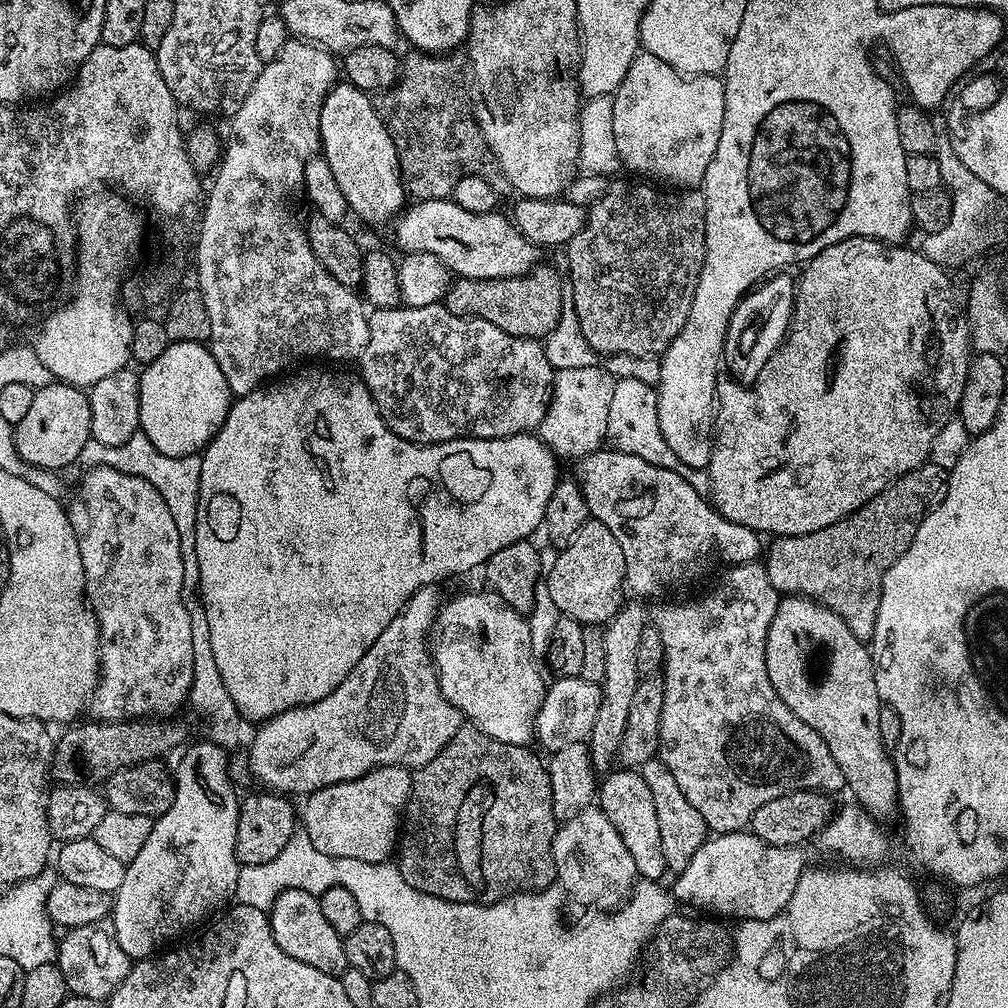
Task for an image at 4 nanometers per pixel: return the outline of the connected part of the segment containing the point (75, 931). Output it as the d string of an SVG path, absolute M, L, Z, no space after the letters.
M111 919L67 929L59 937L54 962L62 970L62 978L71 995L103 1001L107 1001L108 997L114 994L114 990L120 985L122 978L126 978L134 963L126 954L126 950L118 946Z

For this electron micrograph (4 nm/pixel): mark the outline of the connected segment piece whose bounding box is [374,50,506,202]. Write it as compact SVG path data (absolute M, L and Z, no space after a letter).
M409 51L409 56L403 57L400 66L400 76L393 88L379 93L375 97L376 113L384 120L388 133L398 154L400 177L404 180L405 193L413 201L447 200L451 197L454 186L462 182L462 178L481 176L500 190L505 187L504 171L498 166L494 154L488 149L488 143L480 135L480 125L476 123L473 105L468 105L468 92L464 89L466 76L462 64L452 54L433 54L431 52Z

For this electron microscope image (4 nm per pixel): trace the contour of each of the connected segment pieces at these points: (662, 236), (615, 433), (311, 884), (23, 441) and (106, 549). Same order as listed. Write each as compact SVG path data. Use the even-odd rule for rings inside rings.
M613 179L608 185L606 194L598 198L587 209L584 225L578 234L567 244L568 252L568 275L566 280L573 284L574 290L574 312L577 314L578 324L582 334L585 335L586 342L590 344L597 354L605 357L612 355L634 355L659 357L670 346L674 338L686 326L686 318L690 314L690 306L694 298L694 290L700 281L702 266L704 265L704 239L706 238L706 198L700 188L686 188L683 190L665 190L660 186L653 186L648 182L636 182L631 184L628 180Z
M633 378L617 379L614 386L614 395L610 402L610 415L606 417L606 430L608 431L606 440L617 452L634 454L642 458L642 462L650 462L659 468L674 470L678 478L690 482L694 490L702 494L708 492L708 474L705 469L686 466L670 446L662 438L662 428L658 426L658 398L655 387L646 385L645 382L638 382Z
M297 832L281 854L270 862L259 863L258 866L241 865L238 884L235 886L235 899L237 903L269 911L282 890L300 889L316 895L325 893L332 887L332 880L340 880L336 872L340 872L340 864L336 864L336 858L315 849L308 835Z
M49 382L43 388L37 388L30 411L22 422L15 424L14 431L18 454L28 465L53 470L75 465L82 454L82 446L92 439L87 391L63 382Z
M98 465L97 468L89 468L83 473L80 485L71 489L66 500L70 526L74 526L74 534L78 538L78 554L82 554L82 570L84 571L84 595L87 596L92 613L96 615L96 621L100 627L100 678L96 682L96 688L92 691L90 712L100 722L109 720L143 720L145 718L172 718L177 715L180 707L185 707L188 699L188 691L194 678L194 642L190 631L190 614L186 610L186 602L182 598L184 589L184 567L182 566L182 550L178 538L178 526L174 522L174 514L170 514L170 506L146 482L146 478L138 478L134 474L126 474L114 470L110 466Z

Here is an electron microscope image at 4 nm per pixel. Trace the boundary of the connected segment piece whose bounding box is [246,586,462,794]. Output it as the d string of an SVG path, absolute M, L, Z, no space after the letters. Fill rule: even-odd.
M436 586L419 588L394 618L394 622L390 622L390 626L378 634L378 642L370 646L362 662L350 670L346 682L342 682L338 690L326 694L326 698L318 702L303 704L273 716L256 728L256 736L246 749L251 775L264 783L261 785L277 794L307 794L338 782L362 778L376 768L399 764L402 768L415 770L435 760L450 738L458 734L462 723L460 712L450 706L442 694L430 651L432 624L442 603L440 590Z

